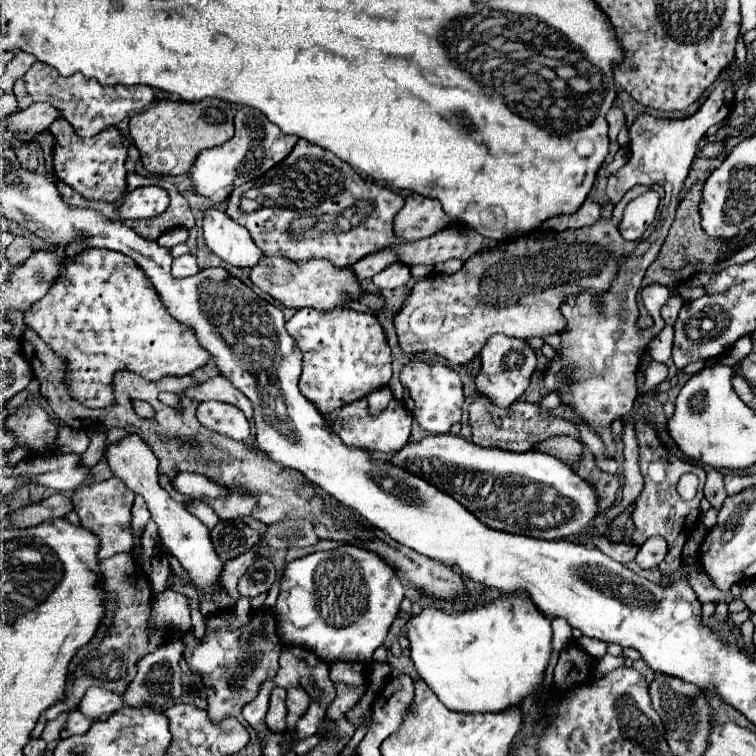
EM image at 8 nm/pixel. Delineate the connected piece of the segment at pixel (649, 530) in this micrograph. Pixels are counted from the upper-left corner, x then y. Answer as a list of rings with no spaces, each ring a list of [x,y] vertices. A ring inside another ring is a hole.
[[[639,420],[635,424],[635,434],[637,434],[637,442],[639,442],[639,468],[641,468],[645,486],[643,486],[641,494],[637,496],[637,500],[635,500],[635,508],[633,508],[633,514],[631,514],[633,524],[635,524],[635,530],[631,534],[631,542],[635,546],[641,546],[651,536],[663,536],[667,540],[669,552],[667,552],[665,560],[659,564],[659,572],[661,572],[661,582],[659,584],[663,588],[667,588],[667,586],[671,586],[671,574],[675,574],[681,568],[681,550],[683,550],[683,544],[687,542],[689,534],[693,532],[695,524],[699,522],[699,512],[701,512],[699,510],[699,502],[703,498],[703,484],[705,484],[707,474],[699,466],[689,464],[685,460],[679,460],[679,458],[671,456],[661,446],[661,442],[657,440],[653,426],[647,424],[645,420]],[[685,472],[693,472],[693,474],[699,476],[699,492],[697,492],[697,496],[691,502],[681,500],[681,496],[675,490],[679,478]]]

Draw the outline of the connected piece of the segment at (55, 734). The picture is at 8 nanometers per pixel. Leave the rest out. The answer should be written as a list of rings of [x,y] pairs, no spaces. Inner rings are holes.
[[[59,714],[53,722],[47,722],[47,726],[45,726],[45,730],[43,730],[43,740],[45,742],[53,742],[53,740],[59,740],[59,734],[61,734],[61,730],[65,728],[65,722],[67,722],[67,716],[69,714]]]

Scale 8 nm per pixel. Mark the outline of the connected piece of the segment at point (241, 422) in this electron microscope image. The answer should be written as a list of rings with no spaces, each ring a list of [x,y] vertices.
[[[201,402],[197,410],[197,418],[203,426],[209,430],[215,430],[217,434],[225,434],[233,440],[249,440],[249,420],[243,416],[243,412],[231,404],[223,402]]]

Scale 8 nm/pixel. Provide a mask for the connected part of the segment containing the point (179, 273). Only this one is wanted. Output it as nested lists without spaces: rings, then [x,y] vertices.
[[[183,254],[173,260],[173,278],[187,278],[197,272],[199,272],[199,266],[193,254]]]

